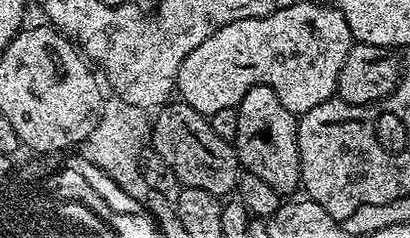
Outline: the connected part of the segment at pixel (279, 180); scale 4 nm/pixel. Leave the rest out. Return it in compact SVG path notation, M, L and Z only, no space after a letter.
M269 85L253 87L237 106L237 135L234 139L240 166L246 172L257 175L280 195L291 193L300 188L299 179L299 123L296 114L290 113L277 99Z

